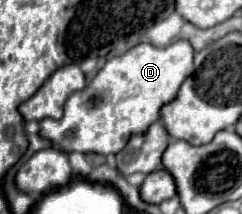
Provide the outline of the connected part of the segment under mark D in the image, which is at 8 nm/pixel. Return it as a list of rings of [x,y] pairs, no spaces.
[[[180,39],[174,41],[166,47],[154,47],[150,43],[140,43],[132,49],[128,49],[124,55],[112,57],[100,71],[98,75],[92,79],[90,85],[86,85],[82,91],[74,93],[66,105],[64,105],[64,115],[62,119],[42,119],[40,121],[40,131],[38,135],[42,139],[52,141],[52,147],[64,151],[64,153],[98,153],[98,155],[110,155],[110,153],[118,153],[124,149],[128,137],[132,133],[146,133],[146,129],[160,119],[160,107],[164,103],[170,103],[182,81],[194,71],[192,67],[192,57],[194,57],[194,49],[188,41]]]

